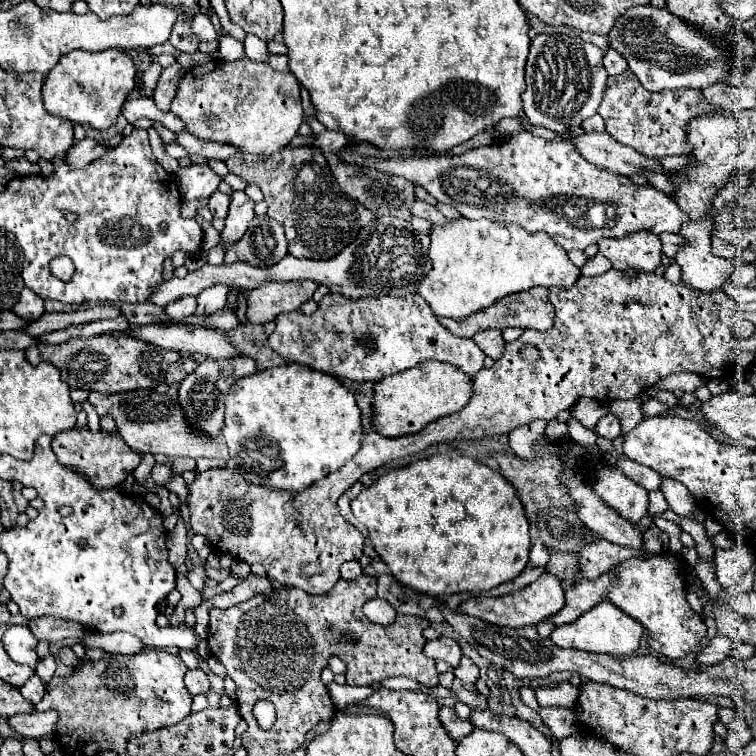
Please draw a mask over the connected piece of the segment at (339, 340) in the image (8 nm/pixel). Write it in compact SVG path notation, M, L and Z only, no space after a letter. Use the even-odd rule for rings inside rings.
M327 294L311 316L295 310L277 316L275 324L277 328L269 336L269 346L285 362L297 362L355 382L375 384L423 360L449 362L469 376L475 376L485 360L483 350L471 338L459 338L443 328L427 302L417 294L405 298L379 296L359 300Z

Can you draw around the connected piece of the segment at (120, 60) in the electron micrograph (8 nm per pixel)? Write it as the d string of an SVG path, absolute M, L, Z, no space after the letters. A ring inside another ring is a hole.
M73 50L65 54L57 66L45 76L43 104L53 116L67 118L77 124L85 124L97 130L107 130L117 122L123 104L137 84L137 68L131 56L123 50L87 52Z

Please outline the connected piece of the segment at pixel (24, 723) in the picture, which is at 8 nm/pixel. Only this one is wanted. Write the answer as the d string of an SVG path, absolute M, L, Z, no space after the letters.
M33 712L33 714L19 714L11 716L11 726L27 738L41 738L41 736L55 736L55 724L59 714L57 712Z

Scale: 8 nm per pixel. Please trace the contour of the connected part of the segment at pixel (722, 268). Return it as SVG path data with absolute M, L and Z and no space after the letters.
M703 218L701 224L699 222L683 224L683 228L679 232L679 236L683 238L683 244L677 250L677 254L675 254L675 262L683 270L683 282L689 284L691 288L697 288L697 290L703 290L703 292L721 288L721 284L727 278L727 274L731 274L739 264L743 264L741 258L735 258L735 260L729 262L729 260L723 260L723 258L717 258L717 256L711 254L711 238L709 238L709 232L712 229L713 222L711 222L711 218Z

